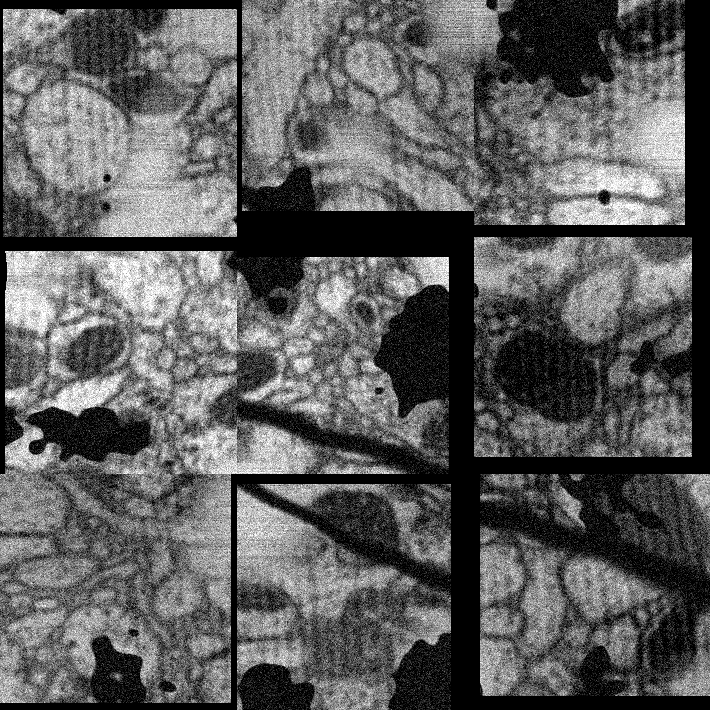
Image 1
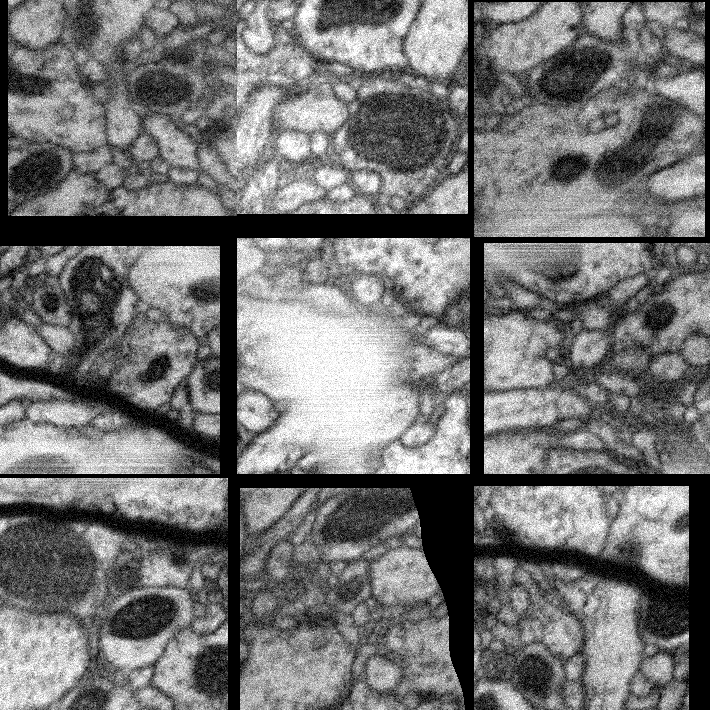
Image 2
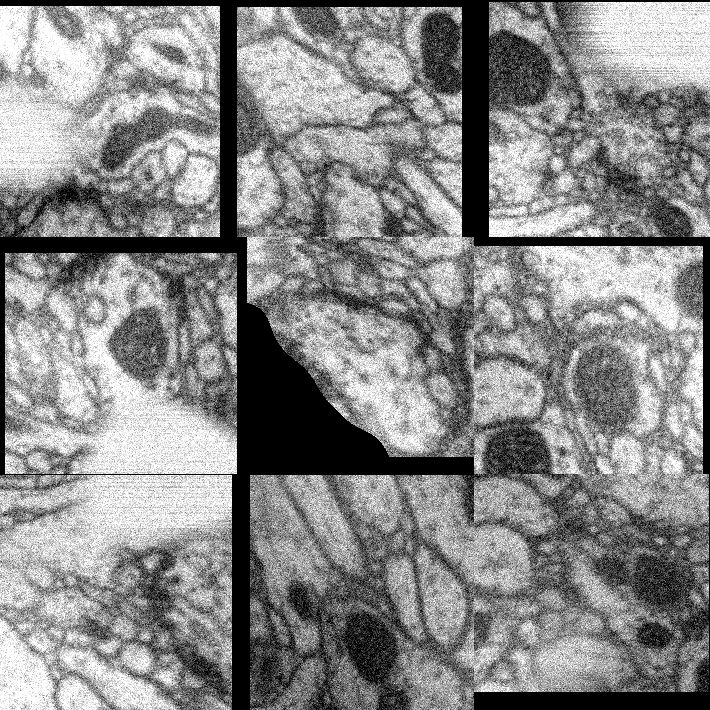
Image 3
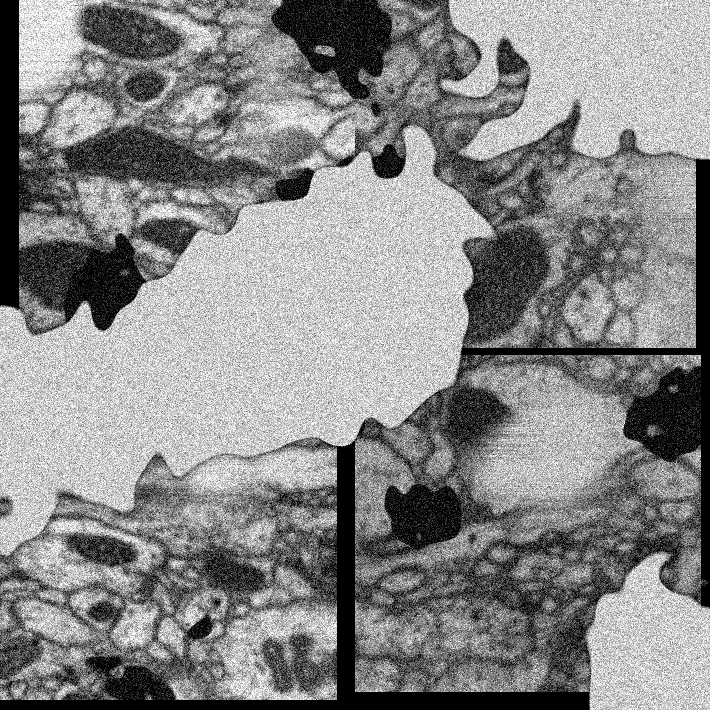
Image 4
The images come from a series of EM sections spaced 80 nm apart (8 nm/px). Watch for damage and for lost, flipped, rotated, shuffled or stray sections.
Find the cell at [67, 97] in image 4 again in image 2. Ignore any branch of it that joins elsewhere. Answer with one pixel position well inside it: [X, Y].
[517, 48]

